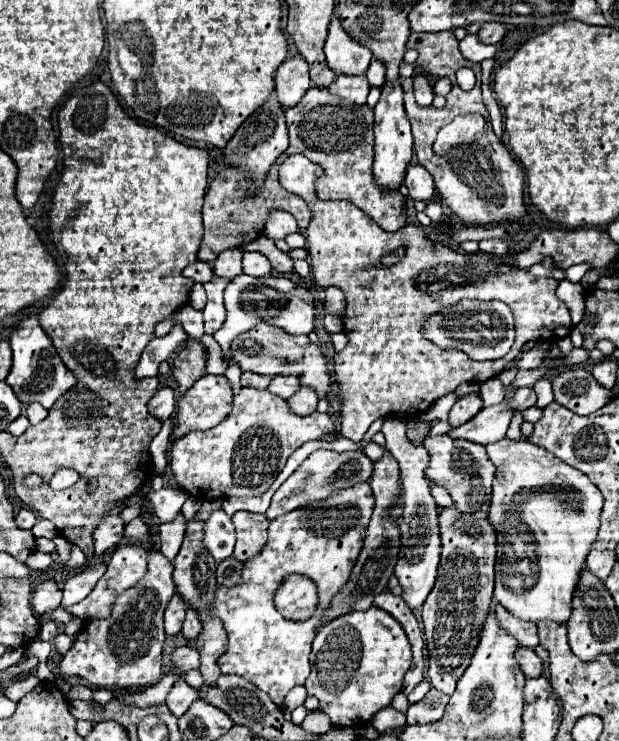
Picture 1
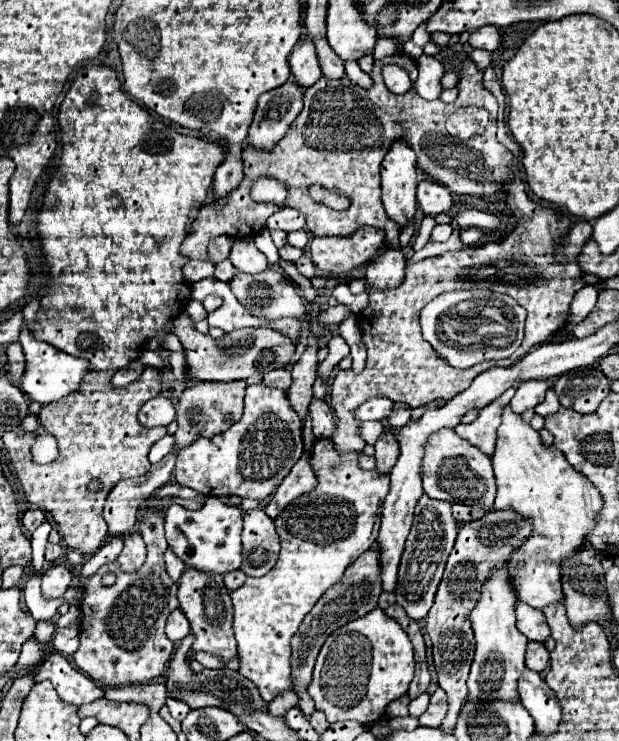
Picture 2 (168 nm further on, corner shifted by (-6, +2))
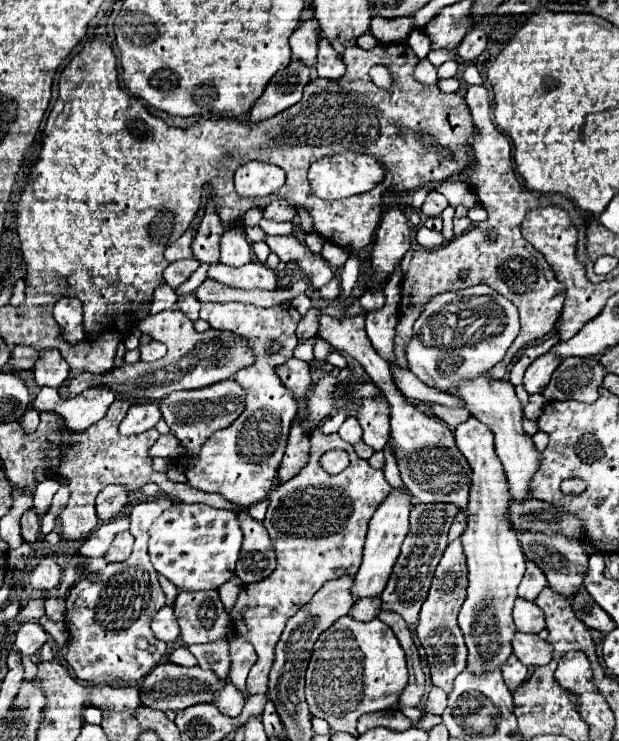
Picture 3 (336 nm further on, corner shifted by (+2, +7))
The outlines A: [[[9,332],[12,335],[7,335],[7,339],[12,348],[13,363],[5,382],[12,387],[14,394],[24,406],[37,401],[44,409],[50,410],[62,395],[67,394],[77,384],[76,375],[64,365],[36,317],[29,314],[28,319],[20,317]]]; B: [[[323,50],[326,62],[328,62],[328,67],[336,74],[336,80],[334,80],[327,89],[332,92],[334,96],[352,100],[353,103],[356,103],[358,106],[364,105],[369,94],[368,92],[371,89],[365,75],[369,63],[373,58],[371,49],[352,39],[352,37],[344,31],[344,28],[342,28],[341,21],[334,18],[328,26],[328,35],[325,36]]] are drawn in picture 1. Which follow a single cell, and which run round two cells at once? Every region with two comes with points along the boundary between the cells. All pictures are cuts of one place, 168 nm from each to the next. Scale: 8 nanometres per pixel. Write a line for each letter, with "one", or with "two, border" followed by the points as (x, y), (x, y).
A: one
B: two, border (336, 74), (338, 72), (364, 74)

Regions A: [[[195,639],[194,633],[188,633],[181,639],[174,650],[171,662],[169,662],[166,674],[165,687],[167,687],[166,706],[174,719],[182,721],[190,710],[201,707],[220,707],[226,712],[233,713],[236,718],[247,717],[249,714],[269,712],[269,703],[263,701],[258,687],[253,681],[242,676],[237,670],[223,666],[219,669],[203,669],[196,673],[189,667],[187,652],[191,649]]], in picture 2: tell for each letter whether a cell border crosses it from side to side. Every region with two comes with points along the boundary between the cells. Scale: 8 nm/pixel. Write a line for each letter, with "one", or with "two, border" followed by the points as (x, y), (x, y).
A: two, border (167, 696), (175, 696), (191, 709)

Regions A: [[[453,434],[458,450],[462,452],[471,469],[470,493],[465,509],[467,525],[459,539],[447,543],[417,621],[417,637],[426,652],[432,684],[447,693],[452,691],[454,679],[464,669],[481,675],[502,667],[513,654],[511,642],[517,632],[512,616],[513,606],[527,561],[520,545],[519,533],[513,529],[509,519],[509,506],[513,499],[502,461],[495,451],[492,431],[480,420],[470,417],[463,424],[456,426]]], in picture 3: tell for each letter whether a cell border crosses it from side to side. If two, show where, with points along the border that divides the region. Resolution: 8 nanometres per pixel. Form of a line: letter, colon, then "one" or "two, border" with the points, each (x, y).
A: two, border (459, 539), (466, 560), (467, 584), (466, 595), (456, 621), (466, 646), (467, 668)

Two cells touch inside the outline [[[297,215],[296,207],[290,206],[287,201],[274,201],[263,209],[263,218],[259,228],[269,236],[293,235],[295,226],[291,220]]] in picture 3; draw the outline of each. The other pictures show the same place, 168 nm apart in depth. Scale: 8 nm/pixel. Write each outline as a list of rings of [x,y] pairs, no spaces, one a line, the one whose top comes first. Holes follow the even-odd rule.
[[[274,201],[263,209],[263,217],[276,222],[291,222],[297,215],[296,207],[287,201]]]
[[[264,217],[259,222],[259,228],[269,236],[288,236],[295,232],[295,226],[291,222],[276,222]]]

